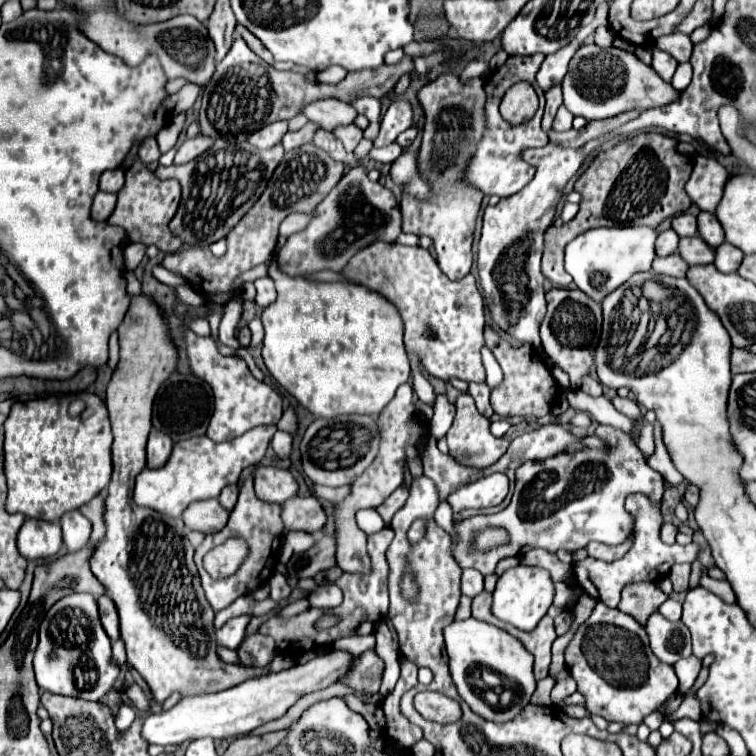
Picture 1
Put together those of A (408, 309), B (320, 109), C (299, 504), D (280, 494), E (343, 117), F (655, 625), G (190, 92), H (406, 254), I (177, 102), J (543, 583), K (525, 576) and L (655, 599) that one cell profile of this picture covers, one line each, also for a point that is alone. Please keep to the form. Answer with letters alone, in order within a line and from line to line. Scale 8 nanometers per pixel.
A H
B E
C
D
F
G I
J K
L

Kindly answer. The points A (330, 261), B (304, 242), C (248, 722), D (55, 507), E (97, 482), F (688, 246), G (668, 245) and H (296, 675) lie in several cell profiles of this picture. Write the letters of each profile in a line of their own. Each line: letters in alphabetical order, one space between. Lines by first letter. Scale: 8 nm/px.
A B
C H
D E
F
G

